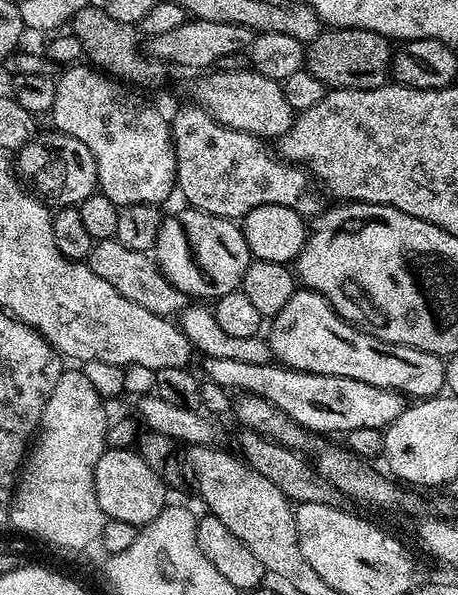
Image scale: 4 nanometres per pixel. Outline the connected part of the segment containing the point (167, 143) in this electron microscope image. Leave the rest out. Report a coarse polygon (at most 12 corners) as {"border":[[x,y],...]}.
{"border":[[90,64],[58,75],[49,118],[113,204],[176,189],[168,119]]}

